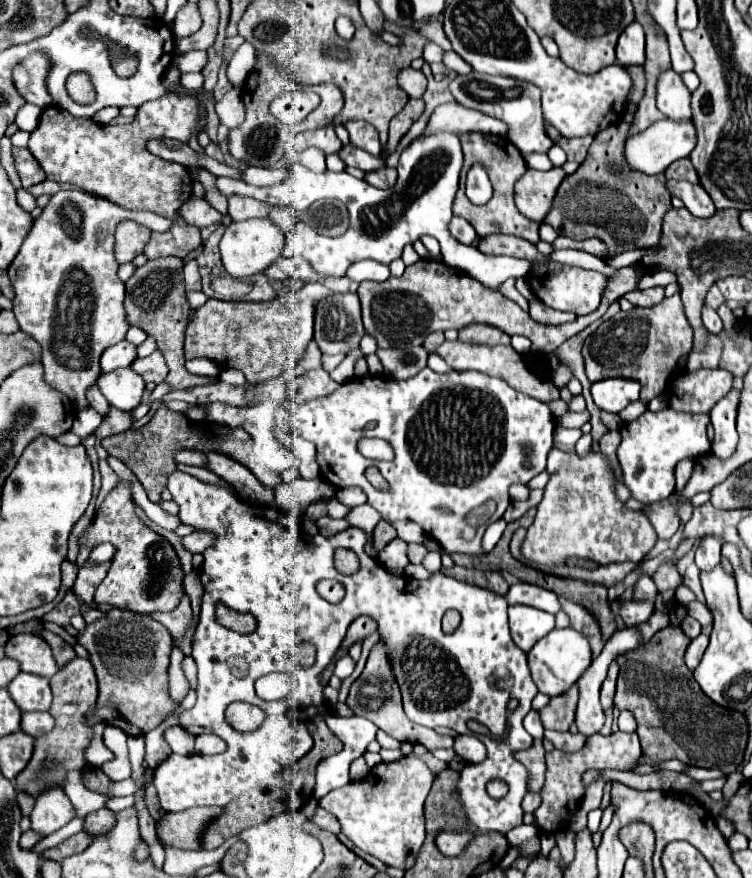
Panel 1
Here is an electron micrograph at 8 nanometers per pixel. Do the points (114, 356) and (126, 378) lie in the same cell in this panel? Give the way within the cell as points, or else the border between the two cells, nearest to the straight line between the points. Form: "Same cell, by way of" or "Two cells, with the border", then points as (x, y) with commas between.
Two cells, with the border (101, 373), (107, 374), (113, 372), (114, 370), (117, 370), (118, 368), (130, 367)

